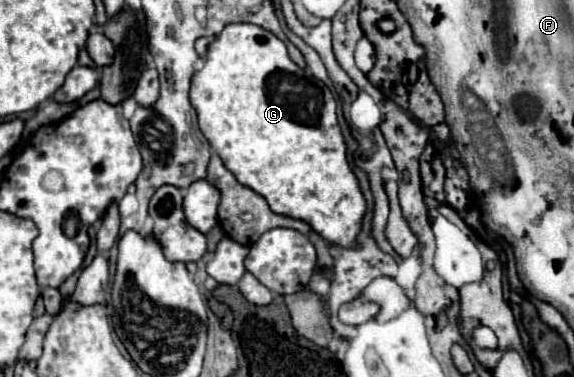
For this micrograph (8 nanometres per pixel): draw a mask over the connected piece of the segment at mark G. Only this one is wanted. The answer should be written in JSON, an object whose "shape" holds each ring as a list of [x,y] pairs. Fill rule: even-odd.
{"shape":[[[229,24],[229,26],[225,26],[225,30],[219,36],[215,36],[215,40],[209,44],[209,52],[207,52],[207,58],[203,60],[203,68],[197,70],[193,80],[191,80],[191,104],[197,110],[199,128],[201,128],[203,136],[213,146],[213,150],[221,156],[225,168],[231,170],[241,184],[247,184],[251,190],[259,192],[267,200],[267,204],[271,204],[273,212],[279,212],[283,216],[291,216],[295,220],[307,222],[329,244],[339,244],[343,248],[355,248],[357,246],[357,236],[361,232],[361,222],[363,222],[367,204],[365,204],[363,192],[359,188],[359,180],[353,174],[353,170],[349,166],[349,160],[347,160],[347,144],[345,144],[343,132],[341,132],[339,122],[337,122],[335,98],[333,98],[331,90],[321,80],[317,80],[311,74],[307,74],[305,70],[301,70],[289,58],[283,40],[279,40],[275,34],[263,30],[255,24]]]}

